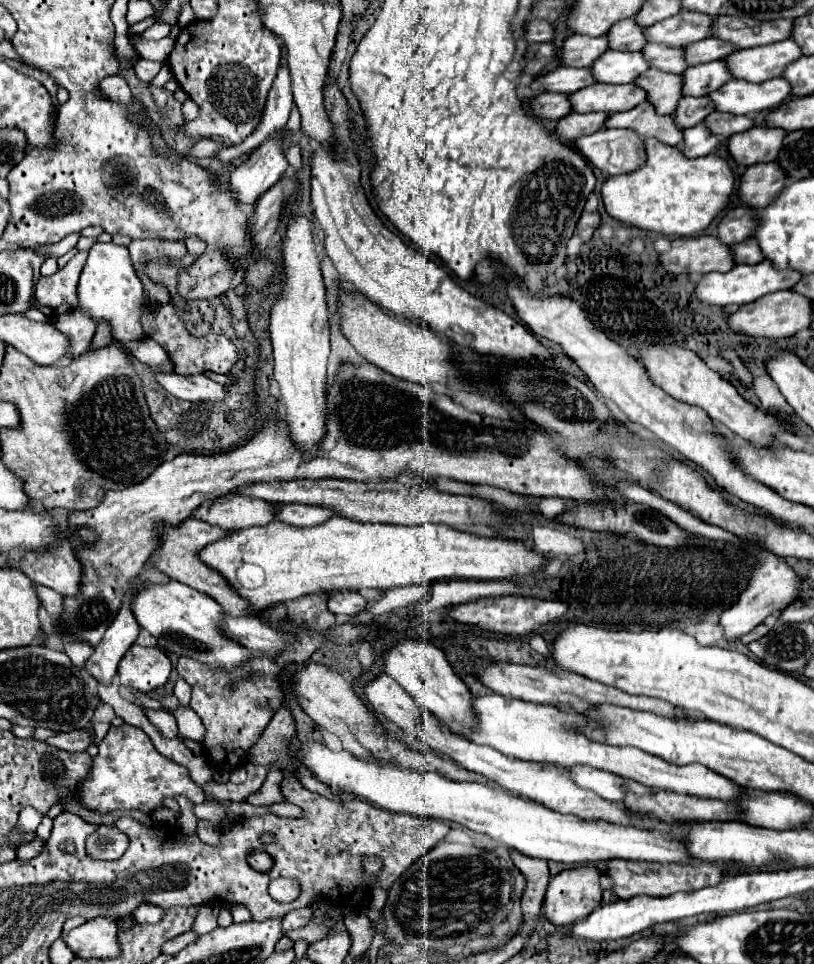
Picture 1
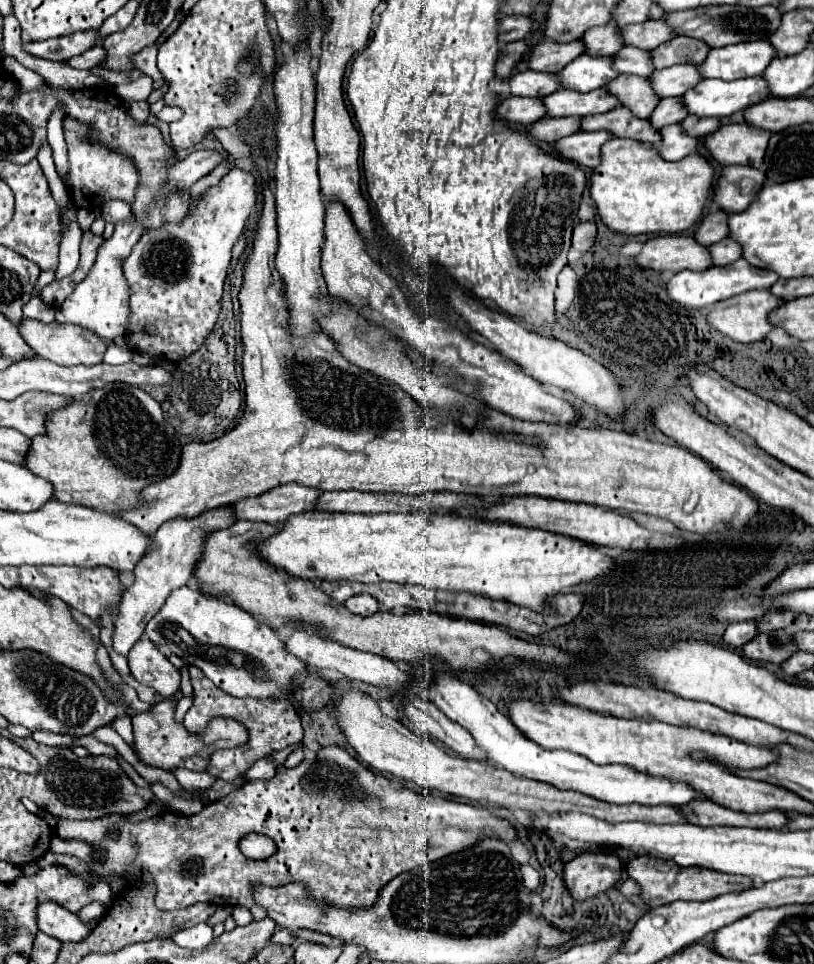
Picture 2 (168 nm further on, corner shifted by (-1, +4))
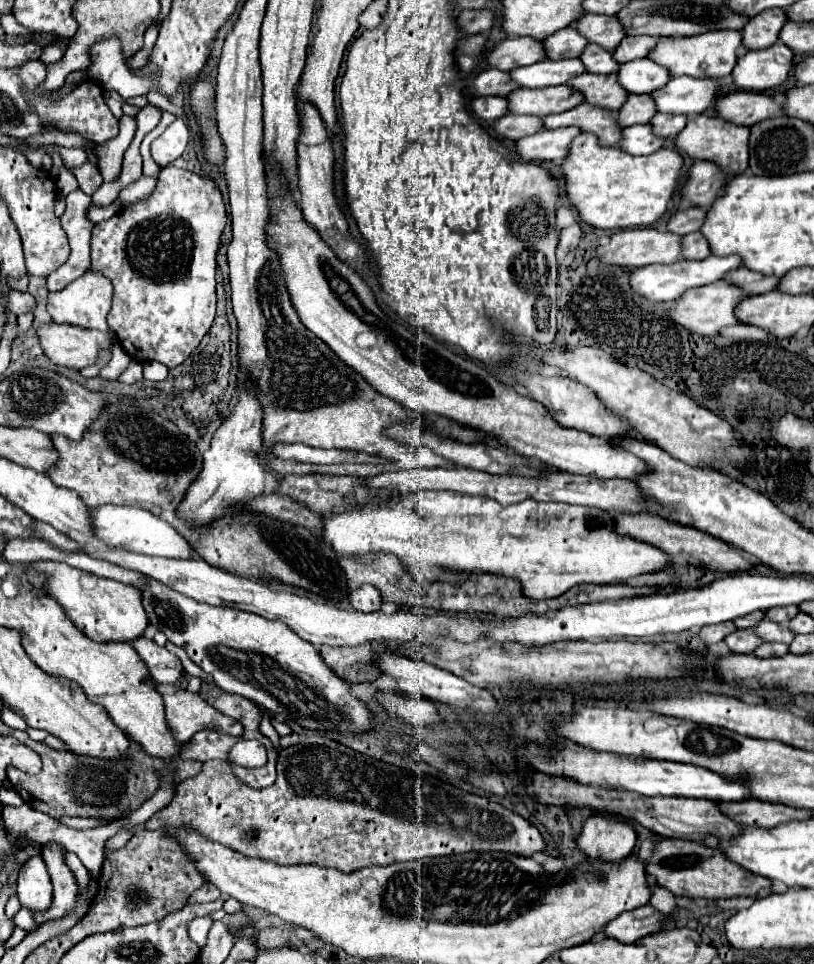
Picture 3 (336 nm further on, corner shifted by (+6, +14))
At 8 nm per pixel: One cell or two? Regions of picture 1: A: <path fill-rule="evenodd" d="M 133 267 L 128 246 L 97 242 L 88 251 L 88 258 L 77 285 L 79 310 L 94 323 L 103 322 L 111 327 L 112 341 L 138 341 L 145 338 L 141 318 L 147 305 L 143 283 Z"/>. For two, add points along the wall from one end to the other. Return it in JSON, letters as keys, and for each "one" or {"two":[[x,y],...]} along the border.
{"A":"one"}

